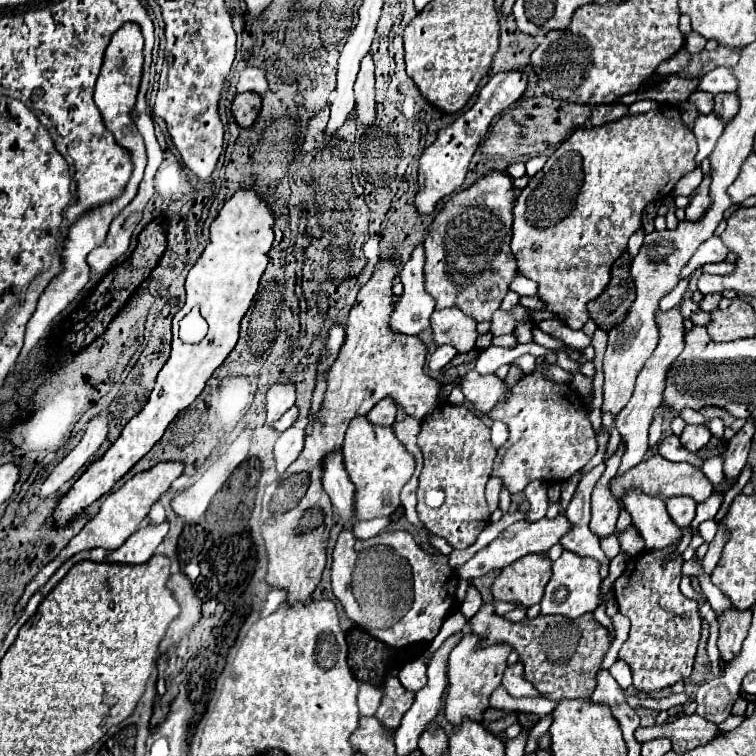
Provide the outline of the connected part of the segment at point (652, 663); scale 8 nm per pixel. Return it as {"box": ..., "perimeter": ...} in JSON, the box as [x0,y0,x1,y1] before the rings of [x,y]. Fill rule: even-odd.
{"box":[614,545,700,693],"perimeter":[[[672,545],[672,549],[664,549],[664,553],[640,553],[632,559],[628,559],[624,573],[616,579],[614,589],[616,589],[616,603],[618,603],[618,611],[622,615],[626,615],[632,623],[630,627],[630,637],[626,639],[626,643],[622,645],[618,657],[624,659],[630,669],[632,669],[632,677],[634,677],[634,687],[640,693],[658,693],[666,687],[672,687],[678,681],[684,681],[690,677],[692,673],[692,665],[694,665],[694,655],[696,655],[696,647],[698,647],[698,639],[700,639],[700,613],[698,613],[698,603],[694,599],[688,599],[680,593],[680,567],[682,567],[682,557],[666,563],[664,557],[670,555],[676,549],[676,545]]]}

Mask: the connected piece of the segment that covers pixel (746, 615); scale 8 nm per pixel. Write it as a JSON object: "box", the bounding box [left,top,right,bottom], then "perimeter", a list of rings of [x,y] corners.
{"box":[716,609,752,659],"perimeter":[[[728,609],[722,615],[716,617],[718,621],[718,649],[722,659],[732,659],[738,651],[740,645],[748,633],[748,625],[752,619],[752,611],[738,611],[738,609]]]}

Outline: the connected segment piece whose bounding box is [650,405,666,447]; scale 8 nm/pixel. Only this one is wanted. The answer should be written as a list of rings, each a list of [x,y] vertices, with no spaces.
[[[660,405],[656,409],[656,417],[654,417],[654,423],[650,429],[650,447],[654,447],[662,439],[662,415],[664,415],[664,411],[666,411],[664,405]]]

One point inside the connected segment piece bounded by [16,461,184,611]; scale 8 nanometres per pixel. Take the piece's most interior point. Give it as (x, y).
(120, 515)

